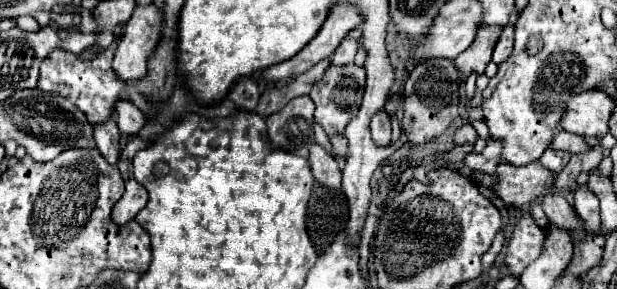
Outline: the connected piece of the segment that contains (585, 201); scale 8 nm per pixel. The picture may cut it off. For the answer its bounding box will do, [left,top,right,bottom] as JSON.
[575,185,601,235]

